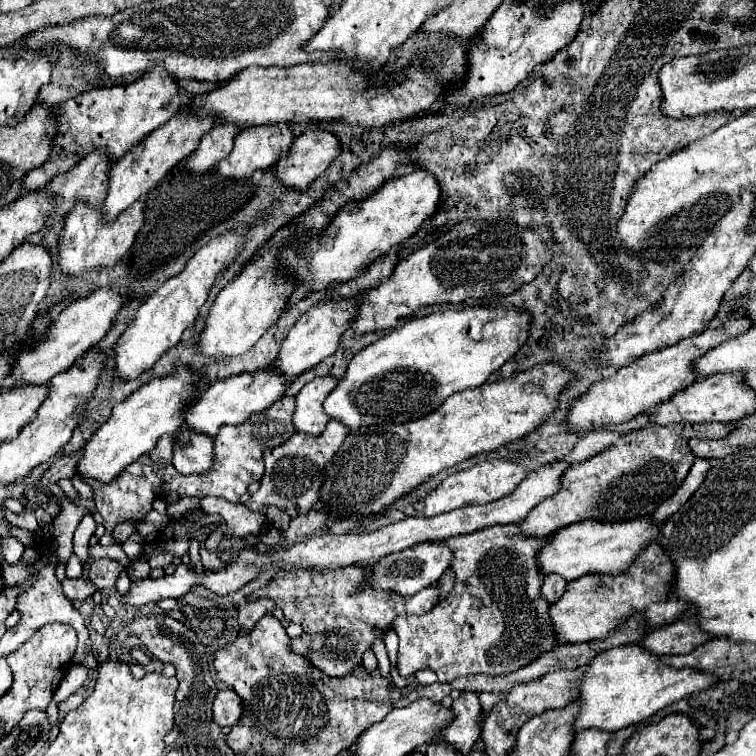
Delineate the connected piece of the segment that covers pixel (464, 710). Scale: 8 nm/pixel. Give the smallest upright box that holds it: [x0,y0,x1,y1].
[434,691,480,755]

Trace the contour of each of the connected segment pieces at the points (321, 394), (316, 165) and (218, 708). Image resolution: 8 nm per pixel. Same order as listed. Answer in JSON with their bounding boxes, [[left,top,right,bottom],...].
[[294,375,338,435],[274,129,342,189],[214,689,244,727]]

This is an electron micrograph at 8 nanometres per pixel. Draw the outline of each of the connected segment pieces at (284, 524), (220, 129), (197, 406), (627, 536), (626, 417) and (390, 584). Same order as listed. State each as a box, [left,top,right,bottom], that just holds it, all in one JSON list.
[[264,507,290,533],[186,123,240,173],[182,365,290,437],[536,515,660,581],[568,315,752,431],[366,541,452,597]]

